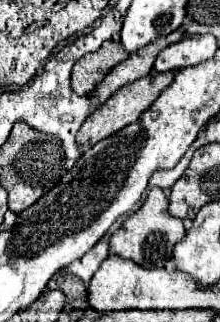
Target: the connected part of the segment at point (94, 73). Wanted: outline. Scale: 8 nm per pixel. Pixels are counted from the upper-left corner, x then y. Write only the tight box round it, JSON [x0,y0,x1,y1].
[71,42,129,96]

